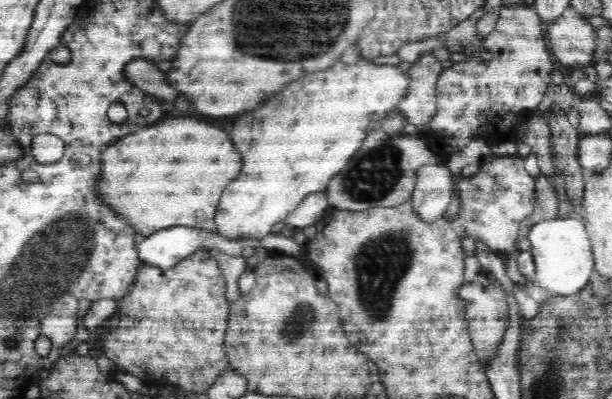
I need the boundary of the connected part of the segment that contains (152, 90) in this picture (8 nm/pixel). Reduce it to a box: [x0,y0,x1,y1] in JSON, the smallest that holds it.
[124,60,177,102]

